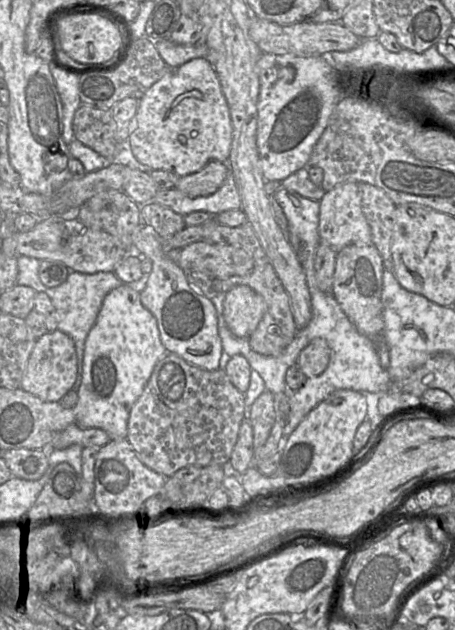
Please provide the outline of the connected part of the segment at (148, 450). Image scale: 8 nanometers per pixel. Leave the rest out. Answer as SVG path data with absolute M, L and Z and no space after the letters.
M166 352L164 357L158 362L153 373L145 385L143 393L132 406L128 419L128 435L127 439L134 447L140 457L156 472L168 478L176 471L186 466L195 465L205 467L209 465L227 465L229 463L233 448L237 442L239 429L242 421L247 416L248 409L245 405L245 394L240 392L230 381L224 369L209 371L194 366L173 352Z

